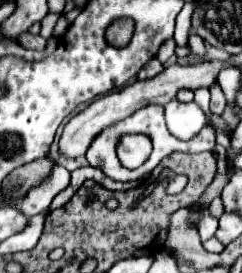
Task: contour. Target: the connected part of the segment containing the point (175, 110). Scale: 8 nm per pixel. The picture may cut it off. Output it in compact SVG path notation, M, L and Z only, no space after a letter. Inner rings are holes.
M172 98L164 106L164 112L166 112L168 130L180 140L188 140L196 136L198 130L206 126L206 116L194 102L186 104L186 102L180 102L178 98Z

